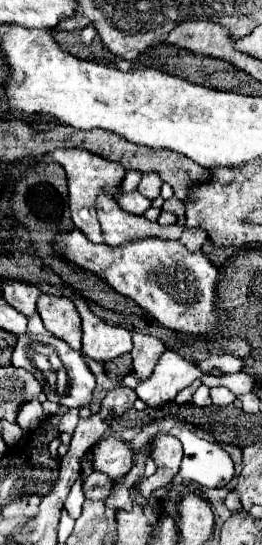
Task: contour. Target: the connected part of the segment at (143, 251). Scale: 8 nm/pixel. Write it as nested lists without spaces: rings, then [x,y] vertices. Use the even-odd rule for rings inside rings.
[[[72,230],[68,236],[58,238],[56,246],[60,256],[98,274],[116,288],[116,292],[130,296],[162,326],[188,334],[216,332],[214,286],[218,270],[202,250],[190,252],[180,240],[174,242],[162,238],[142,238],[120,246],[94,244],[80,230]]]

